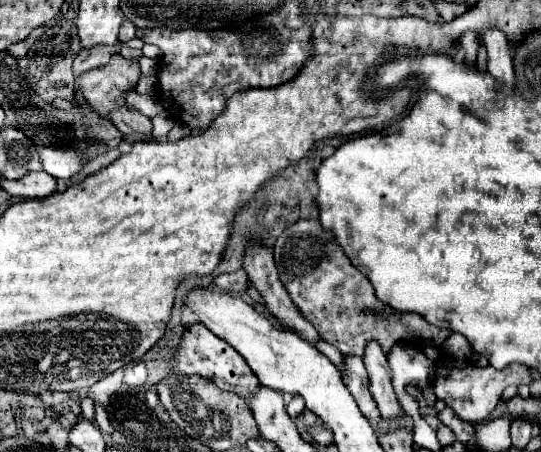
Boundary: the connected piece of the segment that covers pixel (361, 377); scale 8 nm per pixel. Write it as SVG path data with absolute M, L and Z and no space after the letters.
M344 355L344 367L340 369L342 381L348 387L348 391L354 395L360 411L364 413L364 417L370 423L380 421L380 413L376 407L376 401L372 399L370 391L368 391L368 377L366 377L366 369L362 363L362 357L356 355Z

